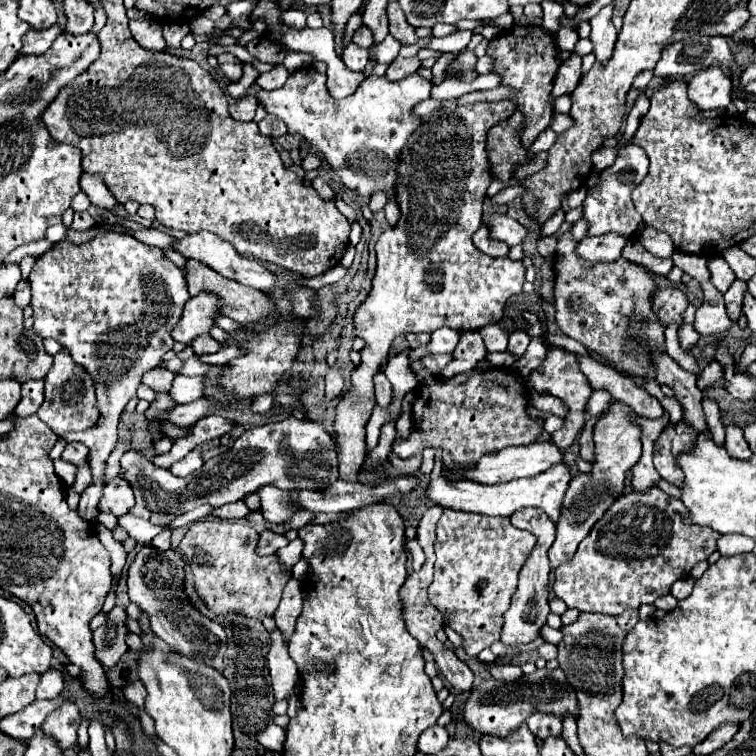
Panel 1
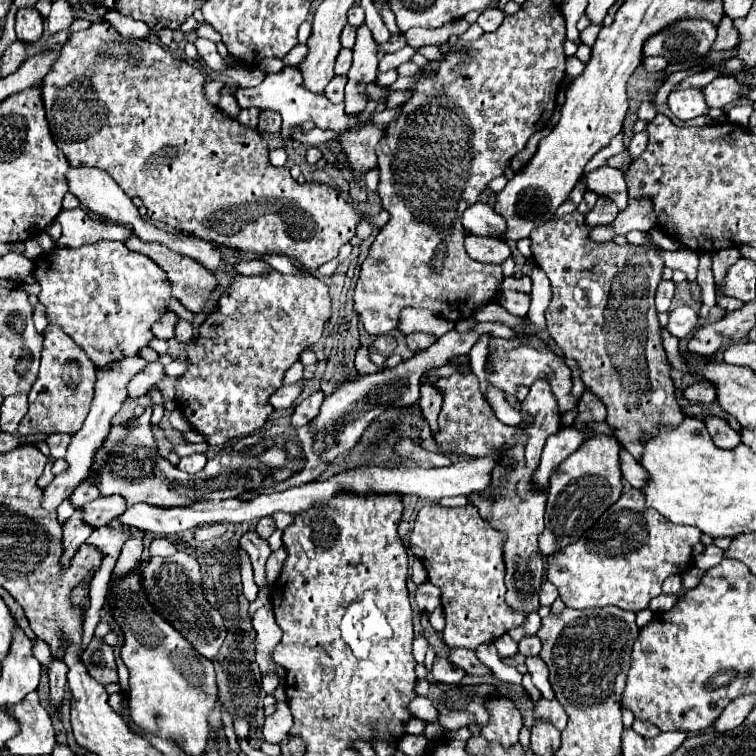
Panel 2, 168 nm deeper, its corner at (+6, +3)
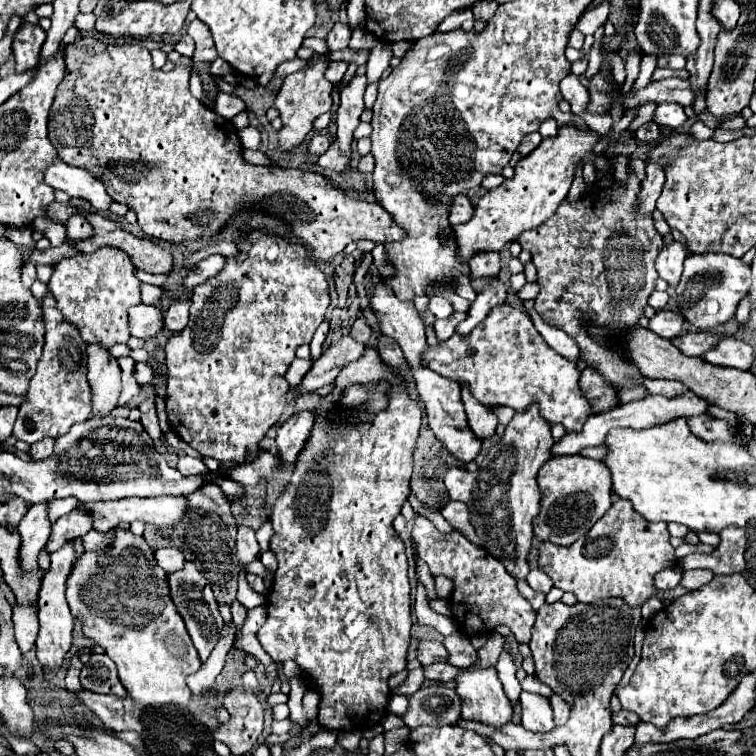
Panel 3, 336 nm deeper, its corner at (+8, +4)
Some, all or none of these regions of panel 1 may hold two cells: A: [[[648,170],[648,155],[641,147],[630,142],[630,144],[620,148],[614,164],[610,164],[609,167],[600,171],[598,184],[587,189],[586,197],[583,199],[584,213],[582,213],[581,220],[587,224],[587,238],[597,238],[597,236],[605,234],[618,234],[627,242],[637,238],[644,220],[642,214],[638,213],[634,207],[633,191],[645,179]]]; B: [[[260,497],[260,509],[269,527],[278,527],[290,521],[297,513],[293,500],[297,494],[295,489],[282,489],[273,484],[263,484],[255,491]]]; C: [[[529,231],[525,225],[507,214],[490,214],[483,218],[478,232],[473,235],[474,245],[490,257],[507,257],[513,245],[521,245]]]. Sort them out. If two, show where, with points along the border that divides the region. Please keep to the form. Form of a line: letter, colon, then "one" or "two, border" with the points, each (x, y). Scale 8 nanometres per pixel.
A: one
B: one
C: two, border (482, 222), (489, 227), (490, 235), (493, 238), (502, 240), (509, 247)

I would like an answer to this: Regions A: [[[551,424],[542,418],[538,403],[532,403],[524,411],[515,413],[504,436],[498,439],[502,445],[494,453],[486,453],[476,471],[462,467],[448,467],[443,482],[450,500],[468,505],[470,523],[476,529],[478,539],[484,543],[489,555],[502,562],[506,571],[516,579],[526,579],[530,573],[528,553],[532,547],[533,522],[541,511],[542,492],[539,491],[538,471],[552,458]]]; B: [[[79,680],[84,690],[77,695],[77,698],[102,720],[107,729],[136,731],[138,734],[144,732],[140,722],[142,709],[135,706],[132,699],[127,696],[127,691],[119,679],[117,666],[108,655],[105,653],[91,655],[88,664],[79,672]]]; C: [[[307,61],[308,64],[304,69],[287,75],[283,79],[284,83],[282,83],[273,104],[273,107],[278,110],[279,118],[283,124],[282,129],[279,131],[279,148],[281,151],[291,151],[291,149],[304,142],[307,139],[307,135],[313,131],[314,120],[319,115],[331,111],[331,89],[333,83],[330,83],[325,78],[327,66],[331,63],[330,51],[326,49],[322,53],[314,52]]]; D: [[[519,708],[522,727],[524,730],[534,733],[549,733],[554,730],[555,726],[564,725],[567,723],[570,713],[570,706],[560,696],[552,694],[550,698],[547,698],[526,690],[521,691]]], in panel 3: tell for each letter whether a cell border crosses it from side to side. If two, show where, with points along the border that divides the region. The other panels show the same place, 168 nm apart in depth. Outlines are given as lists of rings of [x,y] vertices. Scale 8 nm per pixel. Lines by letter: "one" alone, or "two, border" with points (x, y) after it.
A: one
B: two, border (84, 690), (111, 693), (118, 697), (126, 696)
C: one
D: two, border (549, 698), (552, 720), (555, 725)

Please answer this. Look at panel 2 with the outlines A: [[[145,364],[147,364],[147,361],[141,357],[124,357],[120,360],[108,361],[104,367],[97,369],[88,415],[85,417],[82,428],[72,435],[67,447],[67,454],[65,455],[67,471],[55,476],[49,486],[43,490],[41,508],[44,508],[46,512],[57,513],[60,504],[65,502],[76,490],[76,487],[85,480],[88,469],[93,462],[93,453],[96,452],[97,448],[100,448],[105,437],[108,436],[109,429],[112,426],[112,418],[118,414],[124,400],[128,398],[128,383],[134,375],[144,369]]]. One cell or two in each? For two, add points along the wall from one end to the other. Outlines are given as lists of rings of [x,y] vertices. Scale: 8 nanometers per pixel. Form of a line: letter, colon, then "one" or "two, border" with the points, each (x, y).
A: one

